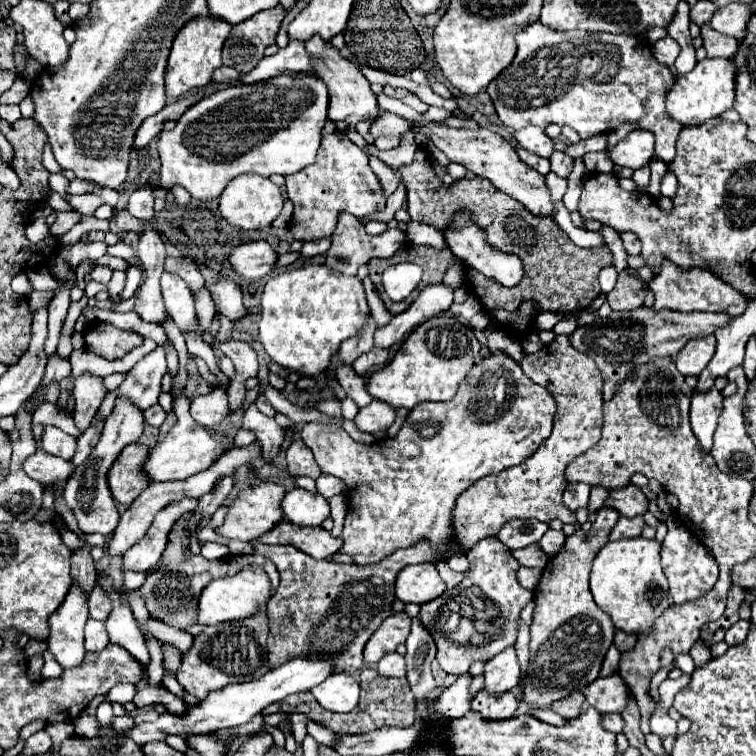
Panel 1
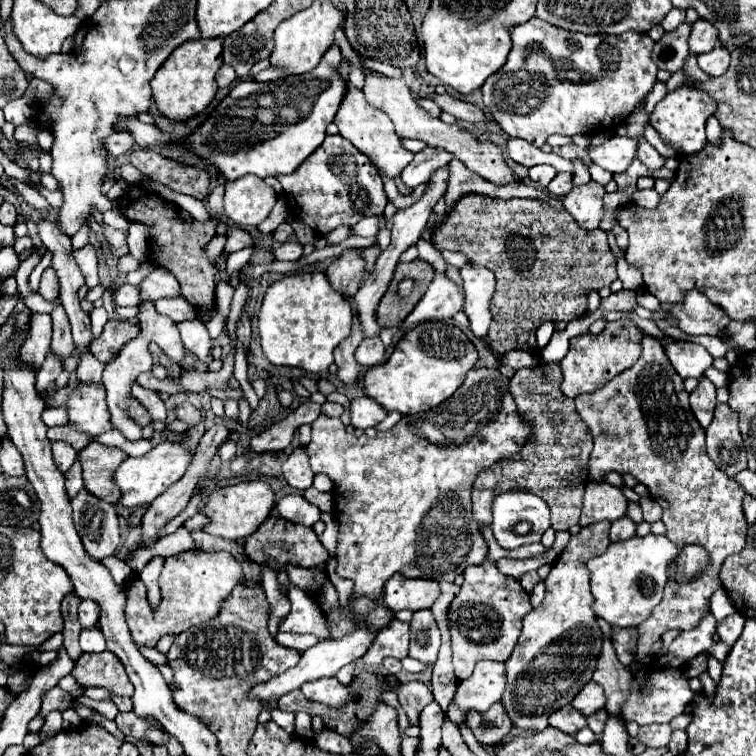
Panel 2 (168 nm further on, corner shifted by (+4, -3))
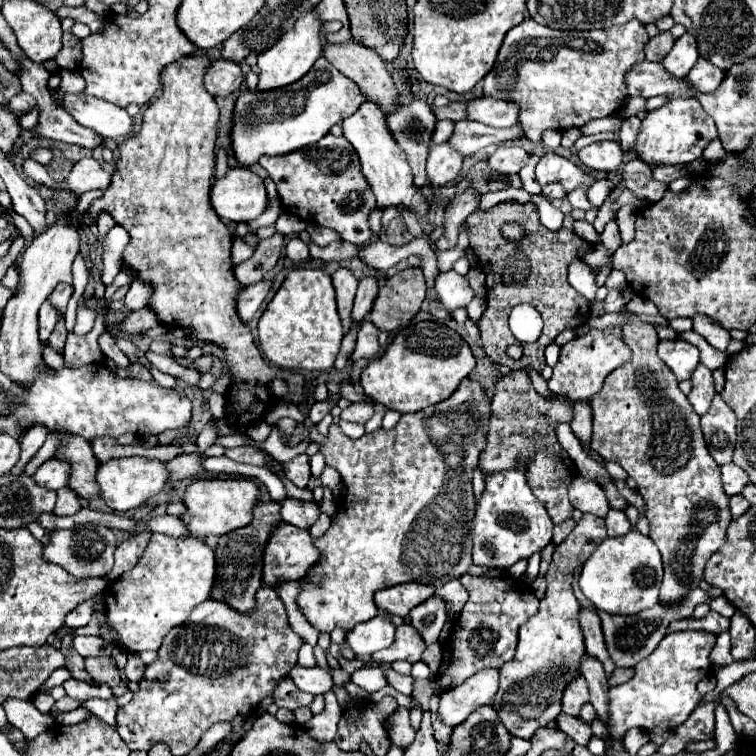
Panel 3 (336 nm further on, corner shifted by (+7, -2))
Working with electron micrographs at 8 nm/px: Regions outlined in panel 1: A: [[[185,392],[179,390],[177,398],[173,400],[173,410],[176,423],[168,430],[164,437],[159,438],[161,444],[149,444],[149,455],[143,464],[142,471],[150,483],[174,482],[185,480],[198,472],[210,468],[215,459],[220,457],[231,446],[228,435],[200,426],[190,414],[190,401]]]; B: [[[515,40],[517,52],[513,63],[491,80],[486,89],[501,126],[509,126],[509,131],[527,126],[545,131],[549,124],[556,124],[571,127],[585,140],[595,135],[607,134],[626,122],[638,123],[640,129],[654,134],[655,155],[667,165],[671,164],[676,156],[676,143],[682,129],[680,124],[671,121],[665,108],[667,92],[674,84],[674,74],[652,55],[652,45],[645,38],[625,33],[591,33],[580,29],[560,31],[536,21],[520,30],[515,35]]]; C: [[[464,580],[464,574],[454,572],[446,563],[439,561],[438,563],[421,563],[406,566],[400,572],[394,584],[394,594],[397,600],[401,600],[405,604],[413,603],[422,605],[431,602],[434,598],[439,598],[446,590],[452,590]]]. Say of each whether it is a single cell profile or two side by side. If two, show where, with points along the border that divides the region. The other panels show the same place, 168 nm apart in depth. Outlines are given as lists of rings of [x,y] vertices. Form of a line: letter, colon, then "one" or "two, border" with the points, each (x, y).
A: one
B: one
C: two, border (436, 563), (436, 570), (446, 589)

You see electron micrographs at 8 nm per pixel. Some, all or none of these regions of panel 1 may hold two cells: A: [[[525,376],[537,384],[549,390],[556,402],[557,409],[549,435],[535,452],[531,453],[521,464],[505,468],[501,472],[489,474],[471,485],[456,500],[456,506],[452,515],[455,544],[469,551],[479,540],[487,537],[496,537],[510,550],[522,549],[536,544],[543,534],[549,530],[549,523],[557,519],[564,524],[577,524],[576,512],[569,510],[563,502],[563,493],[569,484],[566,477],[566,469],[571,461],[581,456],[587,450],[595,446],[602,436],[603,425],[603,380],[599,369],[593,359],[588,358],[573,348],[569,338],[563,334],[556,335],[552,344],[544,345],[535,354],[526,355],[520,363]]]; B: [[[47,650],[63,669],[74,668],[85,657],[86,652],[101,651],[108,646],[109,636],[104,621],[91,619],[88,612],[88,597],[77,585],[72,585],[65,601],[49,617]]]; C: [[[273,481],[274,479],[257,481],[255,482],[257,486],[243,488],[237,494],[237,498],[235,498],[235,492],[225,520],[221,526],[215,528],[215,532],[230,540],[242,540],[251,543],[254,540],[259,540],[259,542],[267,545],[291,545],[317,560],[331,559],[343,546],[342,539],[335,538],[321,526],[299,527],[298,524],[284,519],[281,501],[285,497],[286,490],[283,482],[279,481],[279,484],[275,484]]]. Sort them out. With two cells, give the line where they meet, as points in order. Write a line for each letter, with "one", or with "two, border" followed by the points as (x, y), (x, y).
A: two, border (548, 523), (534, 517), (514, 517), (509, 519), (498, 530), (496, 536)
B: two, border (90, 617), (84, 623), (83, 629), (83, 647), (86, 651)
C: two, border (284, 519), (281, 519), (257, 539)

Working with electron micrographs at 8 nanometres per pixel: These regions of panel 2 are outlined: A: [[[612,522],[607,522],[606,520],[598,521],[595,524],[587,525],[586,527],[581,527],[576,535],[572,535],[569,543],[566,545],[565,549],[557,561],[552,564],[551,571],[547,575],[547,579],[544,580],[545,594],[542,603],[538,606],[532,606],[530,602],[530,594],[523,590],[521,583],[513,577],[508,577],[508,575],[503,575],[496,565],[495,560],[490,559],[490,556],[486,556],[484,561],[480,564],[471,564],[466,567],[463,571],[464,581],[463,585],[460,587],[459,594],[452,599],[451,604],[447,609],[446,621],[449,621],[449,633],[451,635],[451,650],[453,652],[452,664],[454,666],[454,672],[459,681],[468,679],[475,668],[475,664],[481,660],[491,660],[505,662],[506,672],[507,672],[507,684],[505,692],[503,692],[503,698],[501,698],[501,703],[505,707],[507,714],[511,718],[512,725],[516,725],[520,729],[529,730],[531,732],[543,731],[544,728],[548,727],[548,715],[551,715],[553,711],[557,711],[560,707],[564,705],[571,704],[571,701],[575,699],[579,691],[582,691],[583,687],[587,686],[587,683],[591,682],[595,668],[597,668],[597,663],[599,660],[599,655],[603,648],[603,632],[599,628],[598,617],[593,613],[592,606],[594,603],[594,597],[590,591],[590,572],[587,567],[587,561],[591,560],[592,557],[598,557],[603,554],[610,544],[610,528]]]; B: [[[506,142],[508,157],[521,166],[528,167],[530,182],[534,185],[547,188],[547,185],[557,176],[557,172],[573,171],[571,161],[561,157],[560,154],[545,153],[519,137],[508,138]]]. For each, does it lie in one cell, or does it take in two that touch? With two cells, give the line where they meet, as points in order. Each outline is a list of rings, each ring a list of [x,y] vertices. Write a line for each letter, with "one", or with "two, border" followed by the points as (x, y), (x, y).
A: two, border (534, 607), (521, 620), (517, 642), (506, 662)
B: two, border (528, 168), (535, 164), (546, 163), (550, 164), (557, 171)

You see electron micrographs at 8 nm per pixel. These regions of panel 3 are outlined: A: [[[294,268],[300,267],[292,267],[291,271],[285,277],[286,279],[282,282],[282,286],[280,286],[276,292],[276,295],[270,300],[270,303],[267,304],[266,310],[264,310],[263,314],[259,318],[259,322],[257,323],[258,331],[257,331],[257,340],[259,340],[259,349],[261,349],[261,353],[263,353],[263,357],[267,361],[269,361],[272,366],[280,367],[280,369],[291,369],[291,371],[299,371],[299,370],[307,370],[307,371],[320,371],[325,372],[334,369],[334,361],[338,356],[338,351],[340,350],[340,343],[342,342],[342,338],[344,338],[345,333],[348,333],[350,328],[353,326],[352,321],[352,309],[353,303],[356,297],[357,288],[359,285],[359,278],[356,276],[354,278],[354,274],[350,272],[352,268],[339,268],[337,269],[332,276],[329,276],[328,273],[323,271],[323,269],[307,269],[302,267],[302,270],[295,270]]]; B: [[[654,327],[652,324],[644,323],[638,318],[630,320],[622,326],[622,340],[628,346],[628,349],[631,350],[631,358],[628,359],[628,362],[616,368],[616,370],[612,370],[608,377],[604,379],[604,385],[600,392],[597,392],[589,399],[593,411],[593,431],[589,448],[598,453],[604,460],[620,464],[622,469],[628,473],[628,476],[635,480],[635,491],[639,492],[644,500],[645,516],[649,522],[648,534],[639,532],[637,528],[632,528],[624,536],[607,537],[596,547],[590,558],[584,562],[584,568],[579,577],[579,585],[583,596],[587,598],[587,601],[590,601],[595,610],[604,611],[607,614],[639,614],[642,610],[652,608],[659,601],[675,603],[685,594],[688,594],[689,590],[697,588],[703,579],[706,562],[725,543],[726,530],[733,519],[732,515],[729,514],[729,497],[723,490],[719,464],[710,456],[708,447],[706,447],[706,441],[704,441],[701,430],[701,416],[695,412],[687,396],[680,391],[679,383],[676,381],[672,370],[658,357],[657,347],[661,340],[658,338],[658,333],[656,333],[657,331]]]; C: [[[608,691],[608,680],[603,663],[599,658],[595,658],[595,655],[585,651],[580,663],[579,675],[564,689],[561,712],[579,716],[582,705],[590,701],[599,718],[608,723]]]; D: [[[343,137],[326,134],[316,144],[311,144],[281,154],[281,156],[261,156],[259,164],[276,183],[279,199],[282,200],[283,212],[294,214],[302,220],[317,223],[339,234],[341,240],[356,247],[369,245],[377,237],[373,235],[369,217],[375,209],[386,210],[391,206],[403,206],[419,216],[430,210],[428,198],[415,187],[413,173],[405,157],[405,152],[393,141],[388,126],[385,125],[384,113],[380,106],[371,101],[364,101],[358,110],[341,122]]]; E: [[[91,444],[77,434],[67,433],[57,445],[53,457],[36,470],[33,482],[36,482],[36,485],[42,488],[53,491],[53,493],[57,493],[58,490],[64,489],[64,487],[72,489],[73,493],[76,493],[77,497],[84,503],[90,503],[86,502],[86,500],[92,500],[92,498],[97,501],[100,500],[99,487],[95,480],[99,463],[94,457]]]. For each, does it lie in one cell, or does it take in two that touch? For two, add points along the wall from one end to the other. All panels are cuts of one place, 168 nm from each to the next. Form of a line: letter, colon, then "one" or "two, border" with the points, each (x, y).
A: two, border (331, 276), (335, 293), (336, 311), (340, 318), (342, 329), (345, 332)
B: two, border (647, 534), (657, 547), (662, 561), (663, 574), (658, 591), (659, 600)
C: two, border (578, 675), (586, 683), (589, 700)
D: two, border (343, 136), (355, 151), (364, 182), (375, 200), (375, 208)
E: two, border (53, 457), (62, 460), (68, 466), (67, 486)

